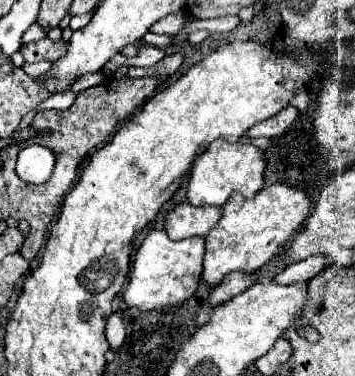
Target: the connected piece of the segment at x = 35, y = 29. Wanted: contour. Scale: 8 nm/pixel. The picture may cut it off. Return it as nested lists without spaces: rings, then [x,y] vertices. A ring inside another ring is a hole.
[[[32,24],[26,32],[24,32],[24,36],[22,36],[22,42],[24,44],[28,44],[28,42],[34,42],[34,40],[38,40],[38,38],[44,38],[46,36],[46,32],[44,32],[44,28],[40,26],[40,24]]]

